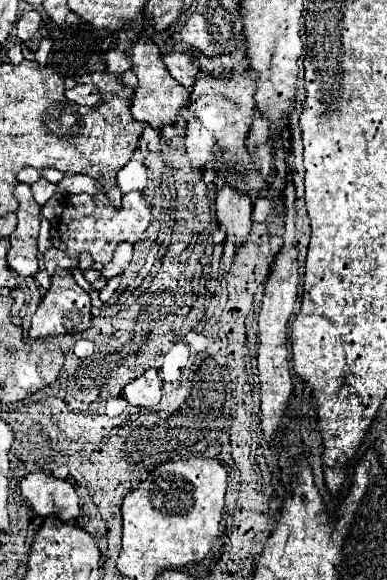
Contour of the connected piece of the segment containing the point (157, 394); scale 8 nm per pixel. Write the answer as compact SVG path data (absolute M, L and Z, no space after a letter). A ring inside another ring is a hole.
M146 370L140 378L132 380L128 386L124 386L122 394L132 406L156 406L162 398L162 386L160 386L160 376L156 370Z

